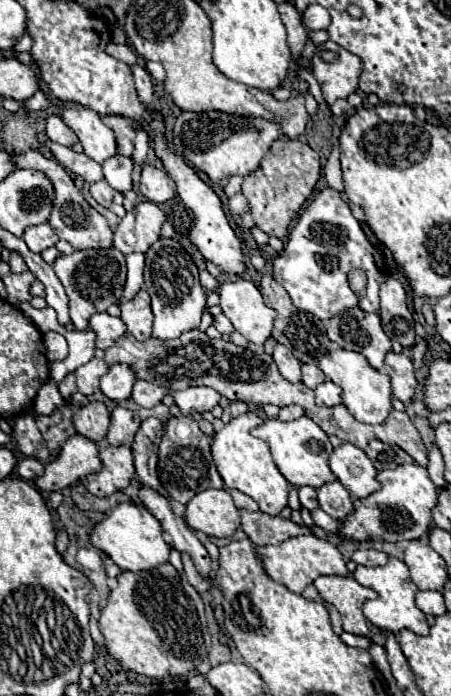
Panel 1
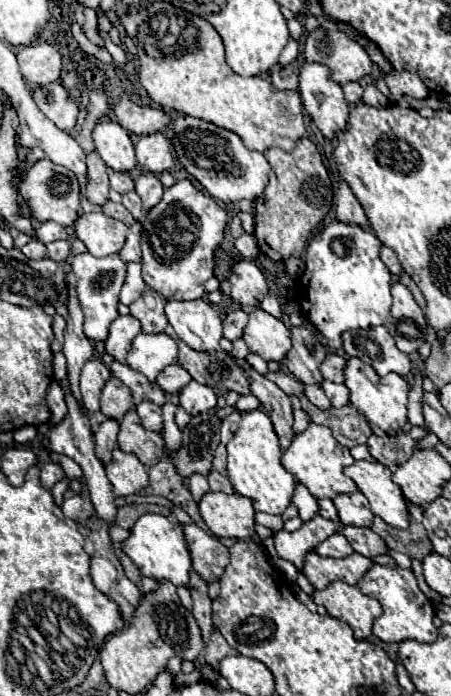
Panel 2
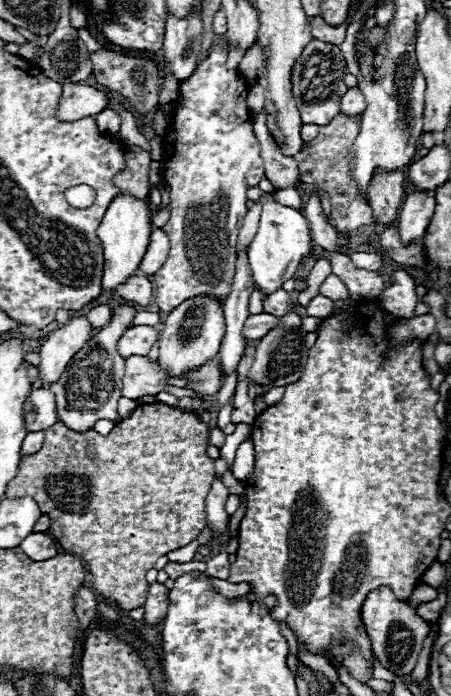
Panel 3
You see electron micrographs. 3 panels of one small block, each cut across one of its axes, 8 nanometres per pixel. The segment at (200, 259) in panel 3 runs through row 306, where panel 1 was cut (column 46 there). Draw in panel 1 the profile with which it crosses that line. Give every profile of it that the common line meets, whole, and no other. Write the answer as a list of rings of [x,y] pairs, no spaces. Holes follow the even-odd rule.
[[[28,150],[20,156],[14,156],[14,162],[18,168],[36,168],[40,172],[44,172],[56,190],[56,198],[54,198],[54,210],[50,214],[50,226],[54,228],[54,232],[70,242],[70,246],[74,250],[86,250],[86,248],[110,248],[112,246],[112,230],[106,222],[106,218],[102,214],[98,214],[80,194],[80,190],[74,186],[74,180],[70,178],[70,174],[52,158],[46,158],[42,152],[36,150]]]

